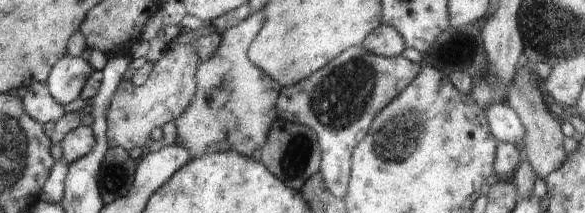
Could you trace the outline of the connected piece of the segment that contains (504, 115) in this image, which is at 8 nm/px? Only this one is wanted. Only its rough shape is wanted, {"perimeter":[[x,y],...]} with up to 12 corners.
{"perimeter":[[506,102],[485,109],[498,142],[519,147],[526,127]]}

